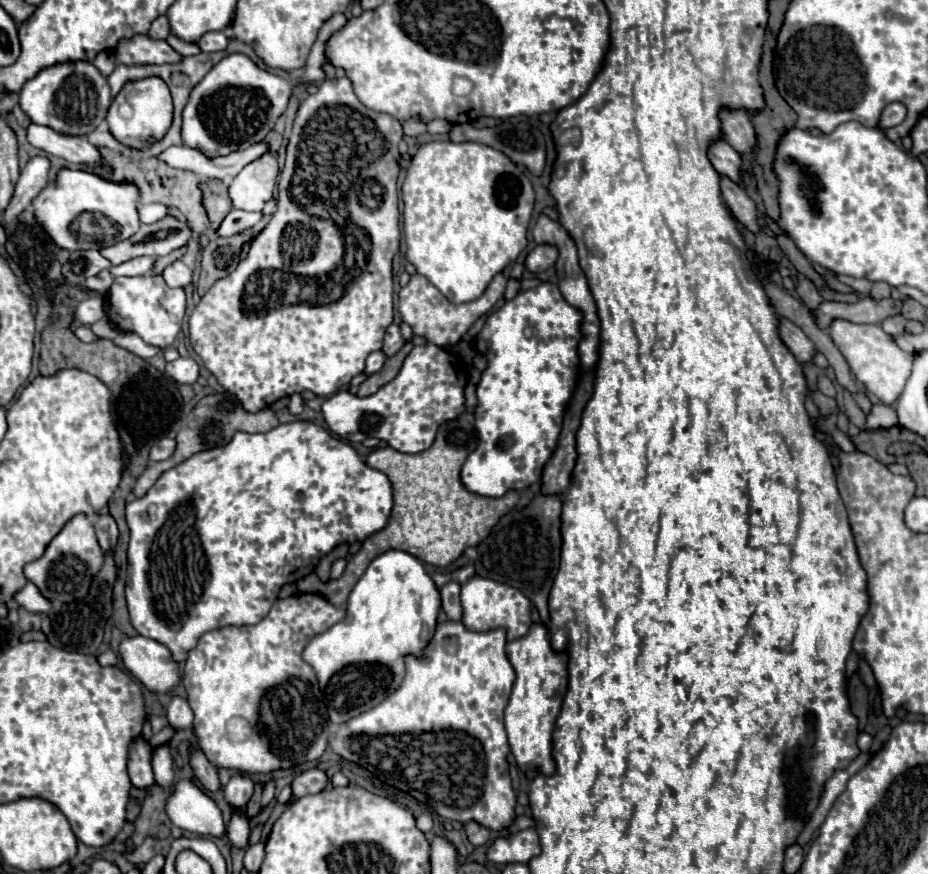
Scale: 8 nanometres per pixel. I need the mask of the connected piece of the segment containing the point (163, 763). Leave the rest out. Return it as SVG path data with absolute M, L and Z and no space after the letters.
M159 746L153 752L153 772L155 772L155 782L161 786L171 786L173 784L173 760L169 746Z

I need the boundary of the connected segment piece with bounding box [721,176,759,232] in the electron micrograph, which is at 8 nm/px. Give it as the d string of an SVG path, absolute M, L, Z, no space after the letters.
M721 176L721 196L729 206L729 210L733 212L733 216L737 218L737 222L741 222L751 232L759 232L755 202L747 196L747 192L739 184L735 184L727 176Z

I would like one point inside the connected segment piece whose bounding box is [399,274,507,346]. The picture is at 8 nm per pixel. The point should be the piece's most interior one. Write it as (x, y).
(422, 306)

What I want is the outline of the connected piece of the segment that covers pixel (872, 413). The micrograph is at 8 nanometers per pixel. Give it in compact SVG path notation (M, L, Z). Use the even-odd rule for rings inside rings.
M873 404L871 410L865 416L865 428L867 430L877 430L877 428L891 428L897 424L895 410L885 404Z

